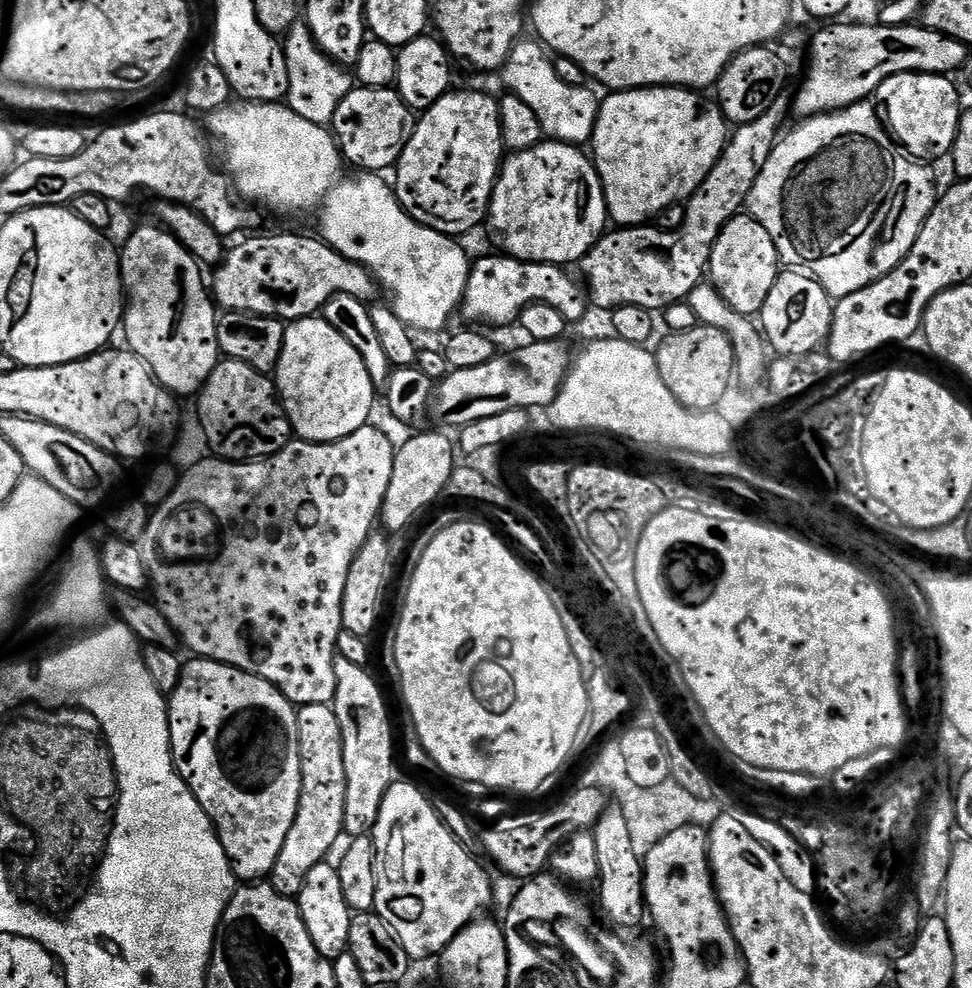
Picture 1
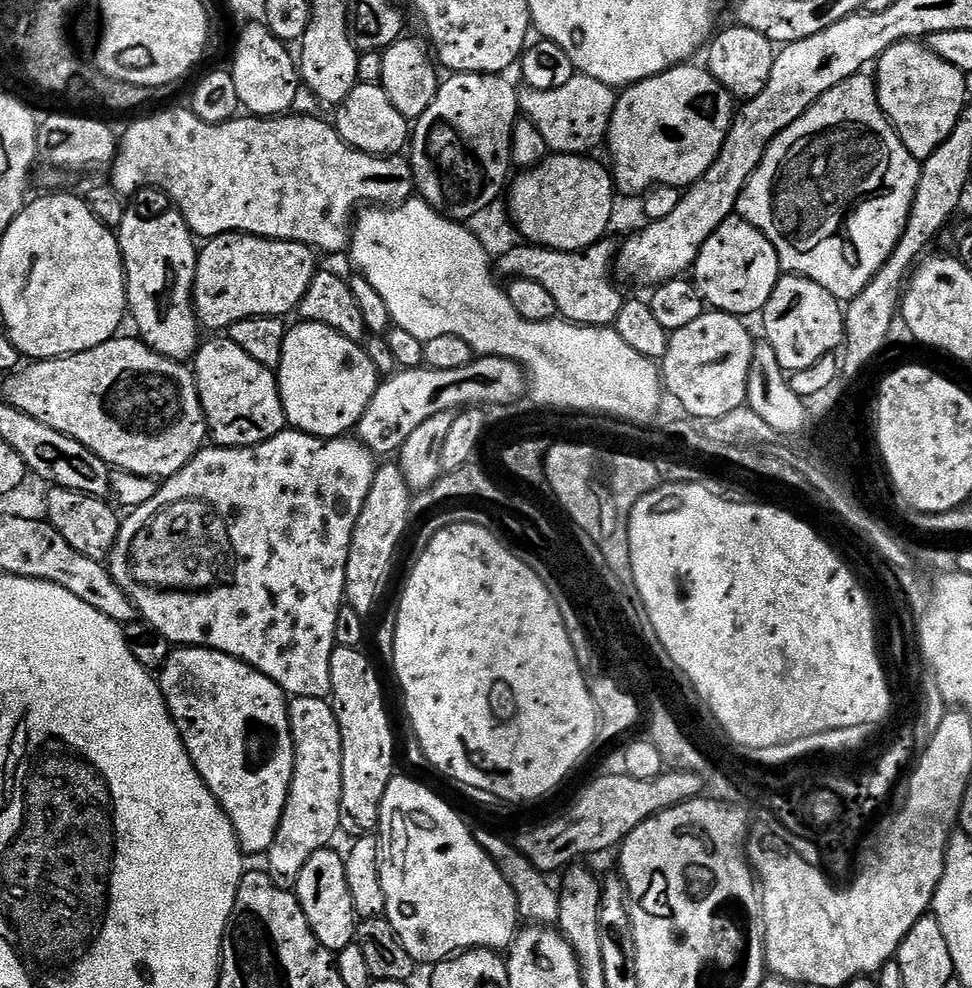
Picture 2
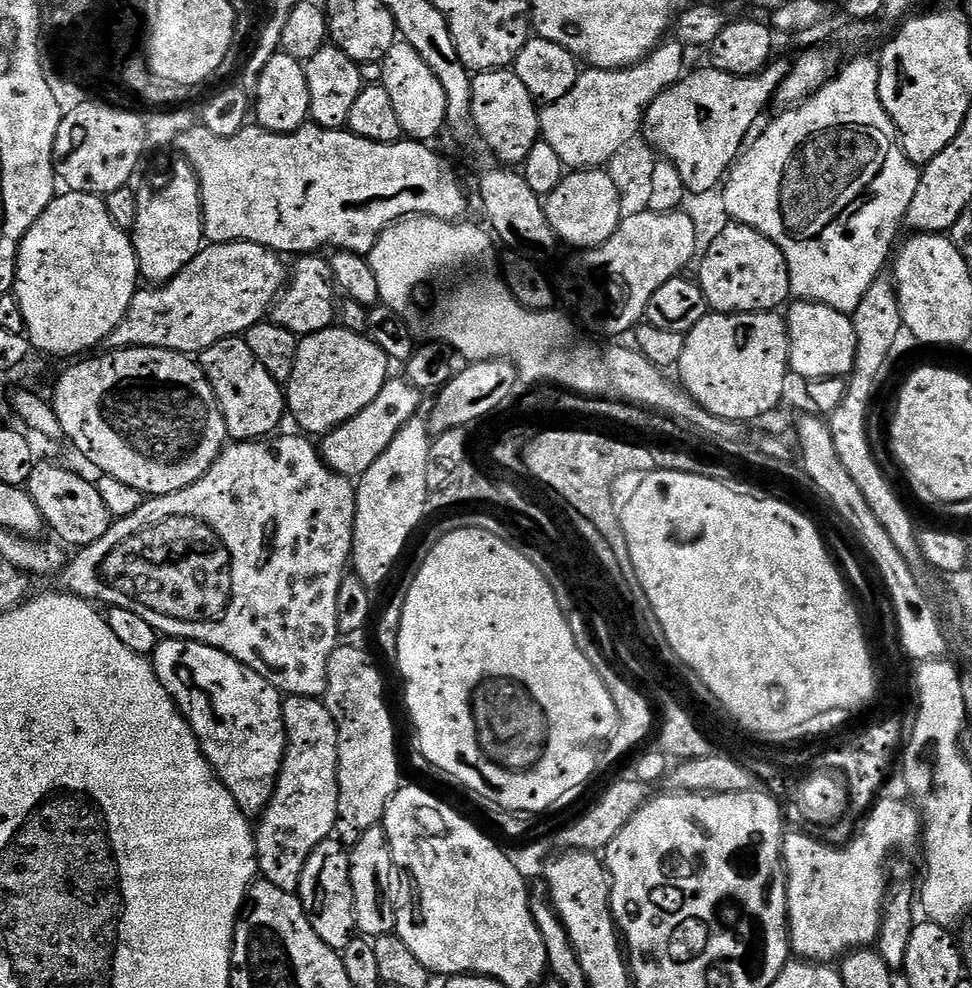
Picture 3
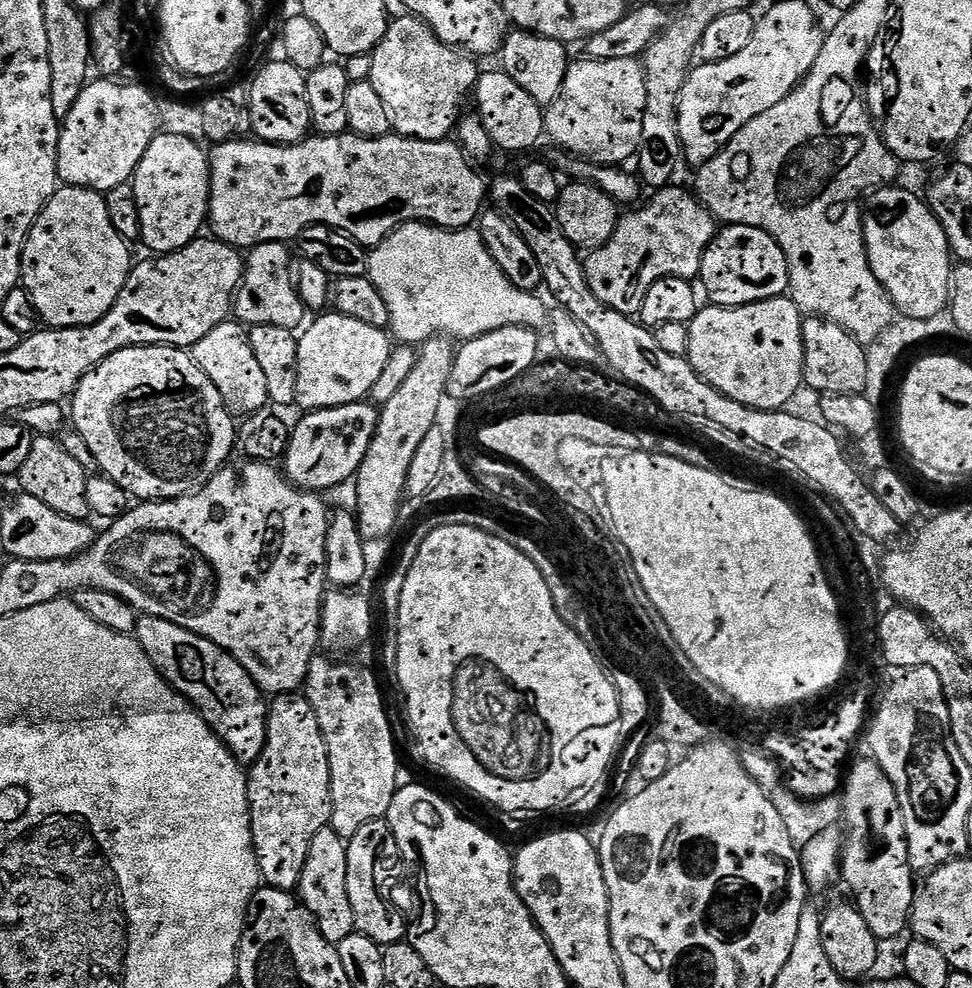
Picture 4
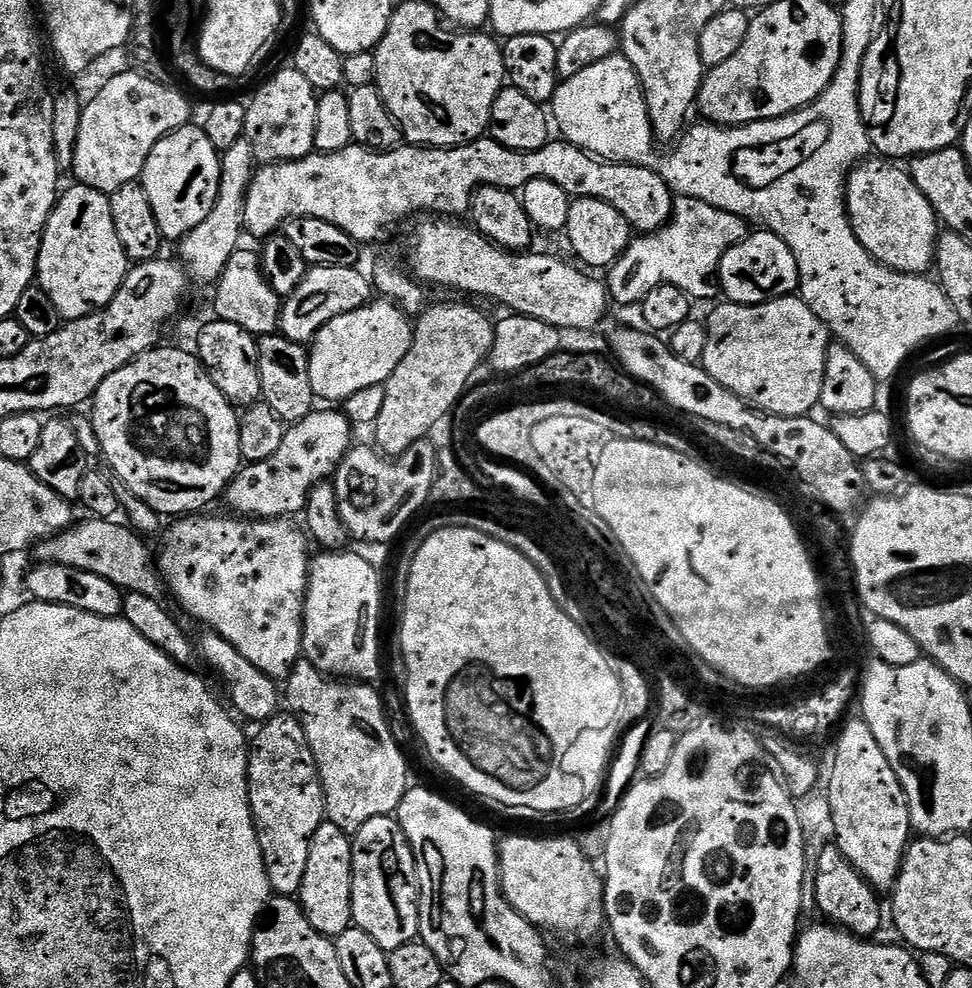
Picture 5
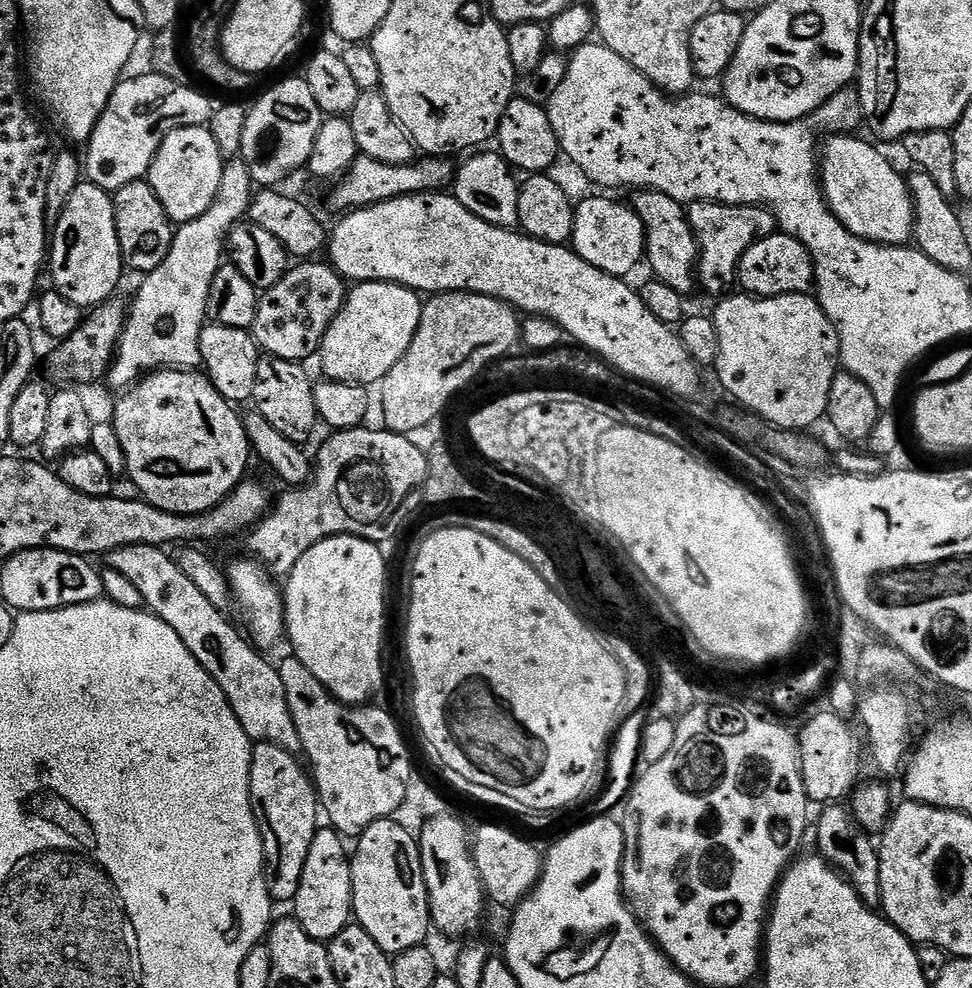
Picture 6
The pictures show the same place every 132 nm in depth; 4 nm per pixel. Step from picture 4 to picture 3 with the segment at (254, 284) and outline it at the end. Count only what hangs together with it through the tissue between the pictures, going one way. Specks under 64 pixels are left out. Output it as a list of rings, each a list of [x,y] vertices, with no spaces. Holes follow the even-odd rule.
[[[304,254],[297,260],[300,261],[293,268],[291,265],[290,279],[286,287],[270,309],[270,320],[273,324],[288,328],[298,338],[303,338],[310,334],[318,334],[337,323],[338,289],[336,279],[332,277],[328,261],[323,255]]]

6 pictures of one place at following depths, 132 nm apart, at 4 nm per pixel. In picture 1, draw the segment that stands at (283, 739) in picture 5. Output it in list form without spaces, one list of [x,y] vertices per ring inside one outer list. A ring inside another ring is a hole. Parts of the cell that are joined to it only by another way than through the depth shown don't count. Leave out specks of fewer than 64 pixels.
[[[302,704],[296,713],[298,722],[298,746],[302,766],[302,790],[298,802],[298,814],[282,854],[274,862],[270,883],[278,894],[299,897],[302,886],[306,886],[306,874],[314,866],[325,863],[332,847],[345,835],[346,814],[346,762],[342,754],[342,726],[338,726],[336,709],[332,704]]]

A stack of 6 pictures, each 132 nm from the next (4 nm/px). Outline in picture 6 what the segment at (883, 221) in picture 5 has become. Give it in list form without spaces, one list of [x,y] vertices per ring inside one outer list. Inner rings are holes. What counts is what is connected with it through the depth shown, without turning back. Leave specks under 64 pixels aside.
[[[832,134],[822,144],[822,159],[818,164],[818,175],[822,181],[824,197],[827,198],[832,213],[840,219],[842,226],[858,238],[869,240],[871,244],[894,244],[904,246],[913,239],[916,211],[912,208],[912,194],[908,191],[908,181],[875,148],[875,143],[867,144],[864,140],[855,140],[852,134]]]

